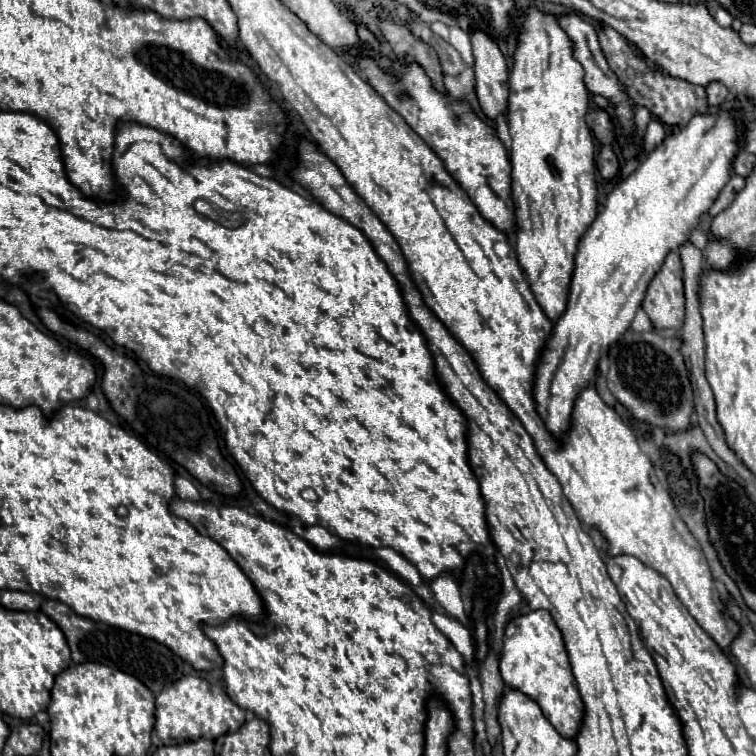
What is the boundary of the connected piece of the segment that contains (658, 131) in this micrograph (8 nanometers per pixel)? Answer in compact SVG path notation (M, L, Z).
M651 120L647 130L645 130L645 136L643 136L643 142L641 142L641 148L643 148L643 154L651 154L653 148L665 138L665 126L659 122L659 120Z

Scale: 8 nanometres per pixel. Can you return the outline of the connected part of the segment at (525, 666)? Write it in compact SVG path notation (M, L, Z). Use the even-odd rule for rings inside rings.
M547 610L527 612L507 624L499 668L505 684L535 700L543 710L543 716L563 738L573 740L579 734L585 706L577 690L577 682L571 674L563 636Z

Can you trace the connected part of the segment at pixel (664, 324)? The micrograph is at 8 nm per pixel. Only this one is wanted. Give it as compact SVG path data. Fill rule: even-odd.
M677 252L667 254L661 270L651 280L643 300L643 310L649 314L655 330L681 330L685 320L685 294L683 266Z

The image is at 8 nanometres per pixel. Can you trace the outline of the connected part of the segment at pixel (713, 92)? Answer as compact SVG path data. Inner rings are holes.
M709 82L705 86L705 92L707 92L707 100L709 100L711 106L721 106L725 102L727 94L729 94L727 86L721 84L721 82Z

